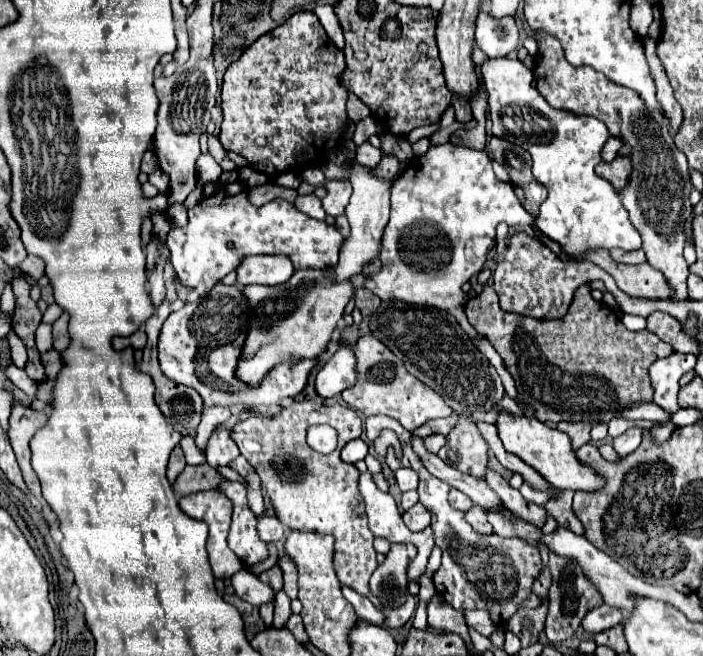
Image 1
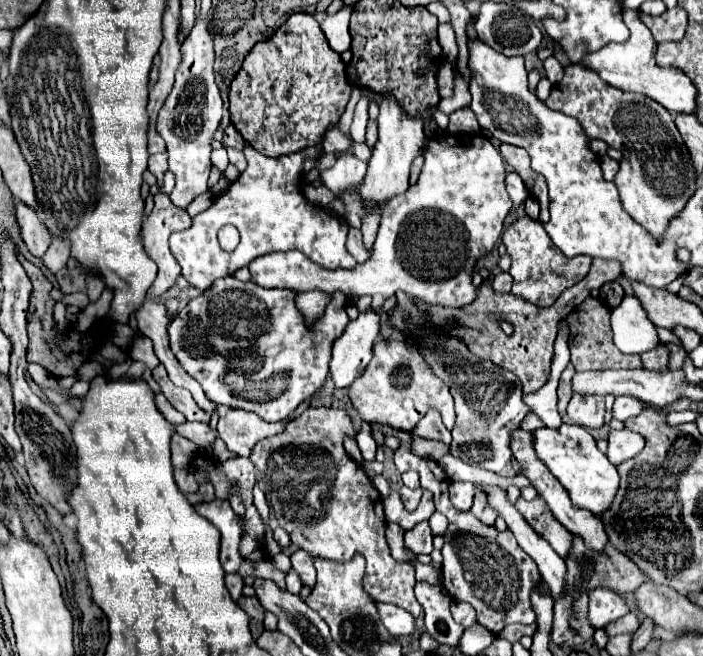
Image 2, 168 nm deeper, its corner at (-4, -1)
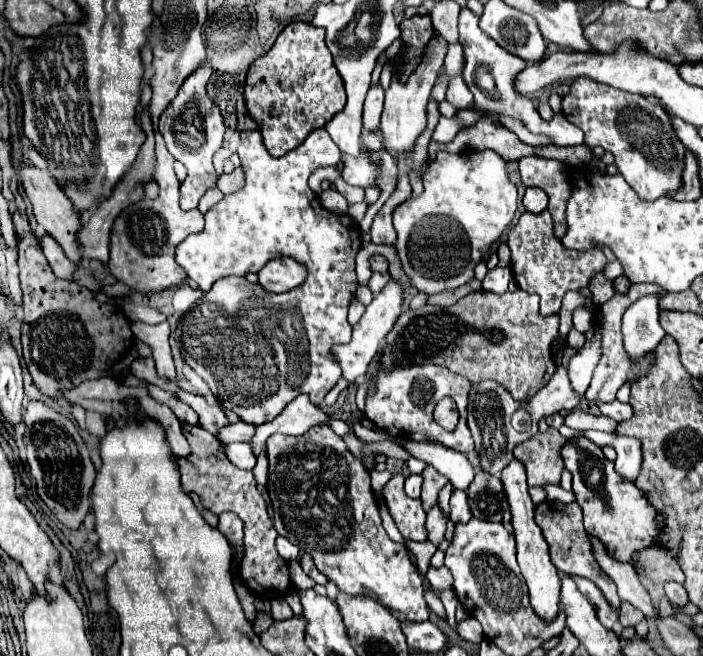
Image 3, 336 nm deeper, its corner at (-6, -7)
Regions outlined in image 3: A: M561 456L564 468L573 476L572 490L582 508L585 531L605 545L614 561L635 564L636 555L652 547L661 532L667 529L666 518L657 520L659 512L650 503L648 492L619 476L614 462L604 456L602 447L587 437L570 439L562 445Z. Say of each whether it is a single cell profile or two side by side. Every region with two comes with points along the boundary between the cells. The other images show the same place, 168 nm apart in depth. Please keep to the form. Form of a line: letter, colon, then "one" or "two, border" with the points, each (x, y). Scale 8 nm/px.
A: one

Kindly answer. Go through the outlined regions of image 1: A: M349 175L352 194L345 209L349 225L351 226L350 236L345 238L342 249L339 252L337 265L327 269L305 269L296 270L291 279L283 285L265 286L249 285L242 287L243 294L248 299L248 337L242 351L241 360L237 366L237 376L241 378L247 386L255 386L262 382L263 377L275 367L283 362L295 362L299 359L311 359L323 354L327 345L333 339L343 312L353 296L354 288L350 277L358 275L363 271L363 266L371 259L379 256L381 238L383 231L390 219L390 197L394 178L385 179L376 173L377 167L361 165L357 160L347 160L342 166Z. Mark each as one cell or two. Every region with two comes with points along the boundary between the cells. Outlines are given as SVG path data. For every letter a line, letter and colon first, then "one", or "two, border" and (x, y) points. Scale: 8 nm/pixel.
A: one

